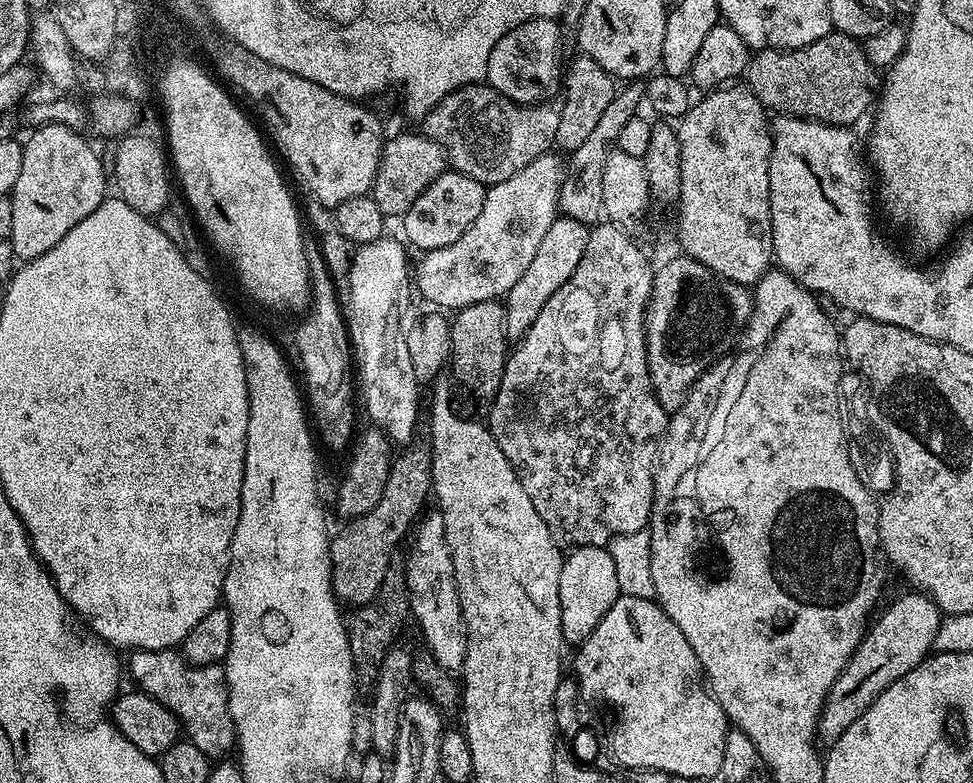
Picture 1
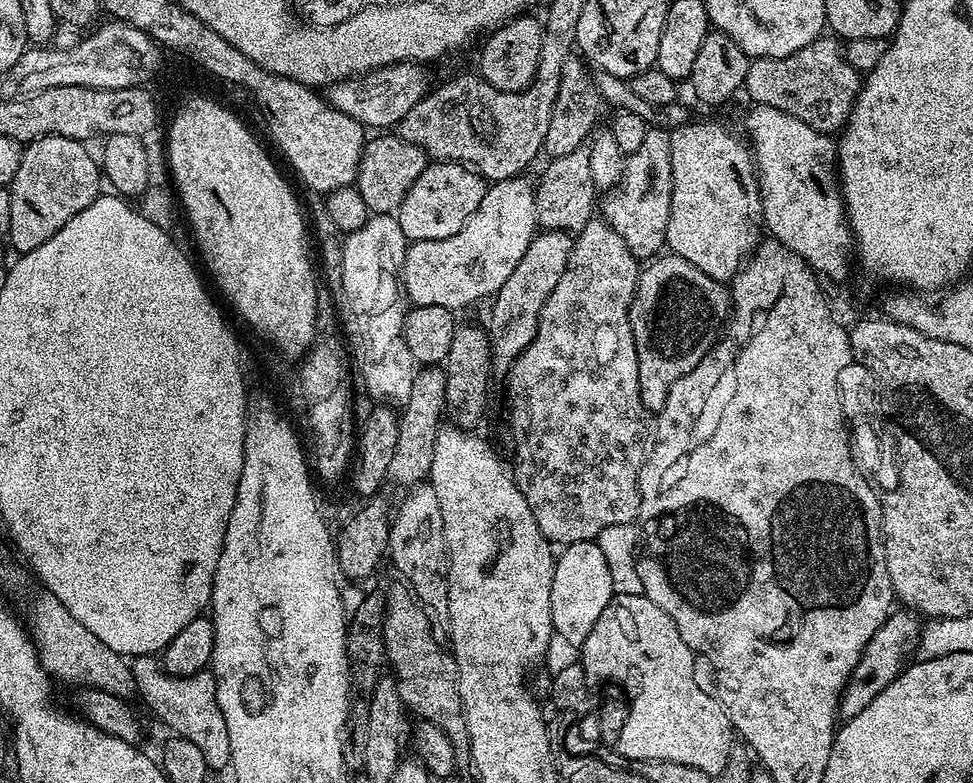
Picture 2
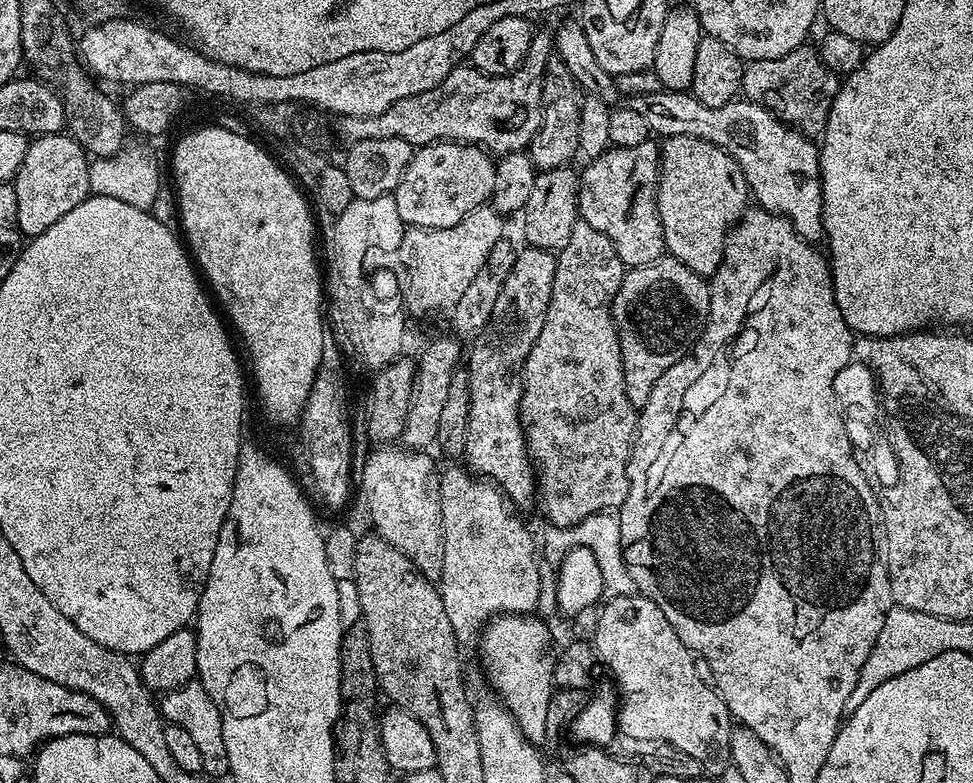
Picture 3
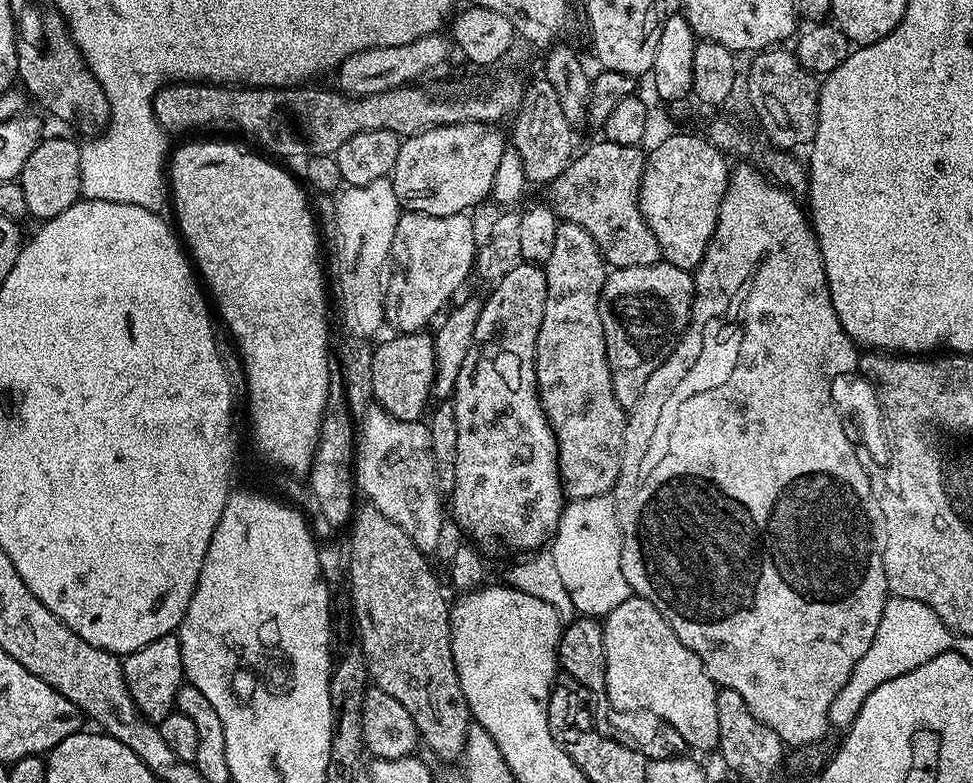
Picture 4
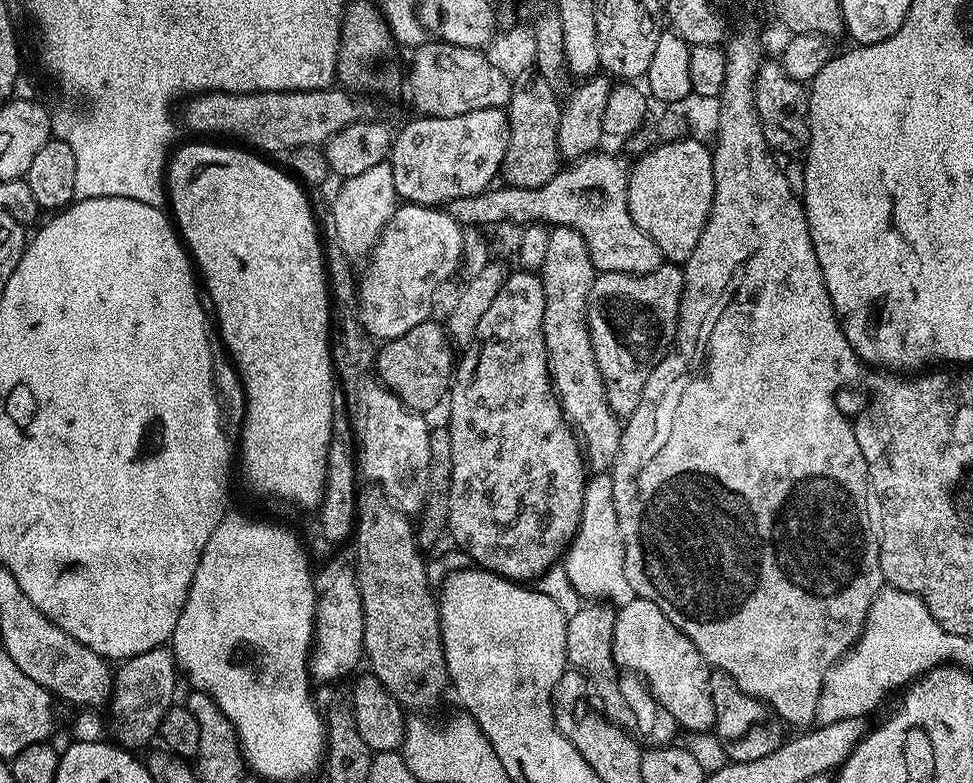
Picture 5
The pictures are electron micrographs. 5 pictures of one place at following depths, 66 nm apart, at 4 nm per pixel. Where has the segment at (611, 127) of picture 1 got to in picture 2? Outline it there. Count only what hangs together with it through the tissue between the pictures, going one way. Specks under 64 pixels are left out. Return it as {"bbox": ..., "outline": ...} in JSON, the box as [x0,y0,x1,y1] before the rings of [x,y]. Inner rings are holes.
{"bbox":[534,147,598,232],"outline":[[[587,147],[570,150],[570,154],[562,154],[547,162],[548,169],[541,174],[540,184],[538,180],[534,188],[537,225],[549,232],[581,232],[586,222],[593,220],[598,208],[598,189],[594,174],[590,174],[590,154]]]}

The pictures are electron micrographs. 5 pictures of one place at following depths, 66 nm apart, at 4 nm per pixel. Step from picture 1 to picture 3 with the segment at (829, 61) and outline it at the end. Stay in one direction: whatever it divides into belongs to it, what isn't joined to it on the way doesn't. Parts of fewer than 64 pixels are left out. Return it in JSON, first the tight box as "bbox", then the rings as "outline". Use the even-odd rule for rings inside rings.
{"bbox":[742,47,841,138],"outline":[[[808,47],[790,50],[790,54],[782,54],[782,58],[747,61],[742,92],[747,99],[773,112],[783,124],[803,132],[809,138],[816,138],[824,131],[841,81],[837,73],[822,62],[819,51]]]}

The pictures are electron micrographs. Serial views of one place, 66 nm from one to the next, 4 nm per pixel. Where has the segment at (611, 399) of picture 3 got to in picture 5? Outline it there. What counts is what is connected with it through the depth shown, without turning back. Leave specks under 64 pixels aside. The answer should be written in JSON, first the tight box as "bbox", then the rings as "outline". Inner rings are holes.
{"bbox":[538,227,622,473],"outline":[[[553,227],[550,247],[546,249],[546,262],[538,269],[538,275],[544,282],[544,341],[548,351],[548,368],[552,372],[552,387],[564,410],[564,419],[582,437],[591,471],[607,473],[619,448],[622,424],[608,405],[588,333],[586,313],[593,291],[594,269],[584,239],[572,228]]]}

